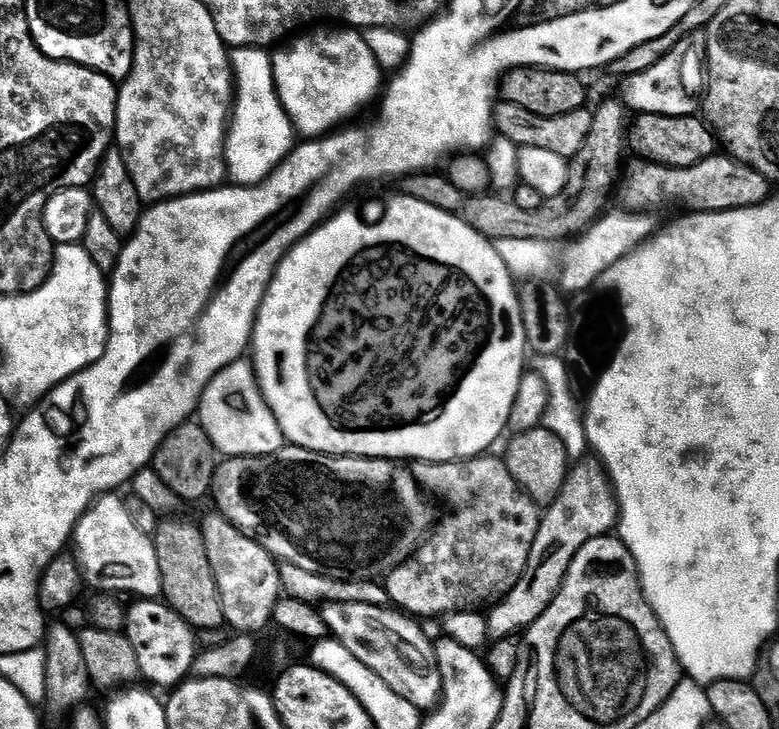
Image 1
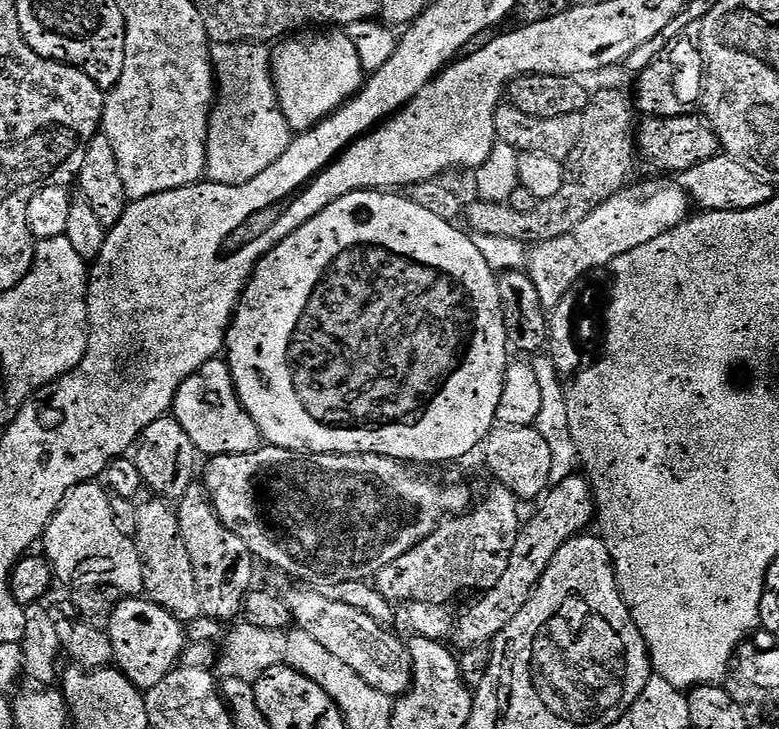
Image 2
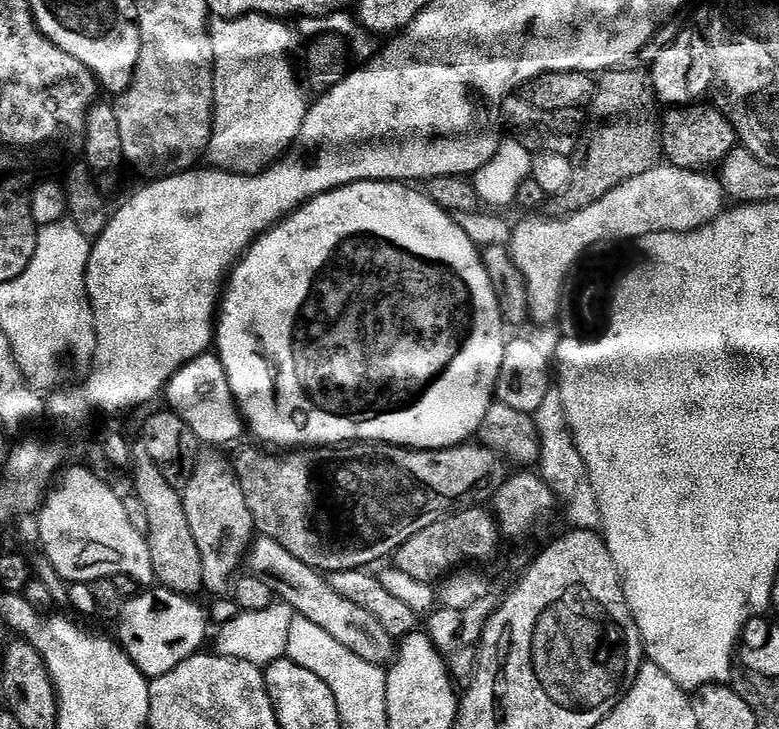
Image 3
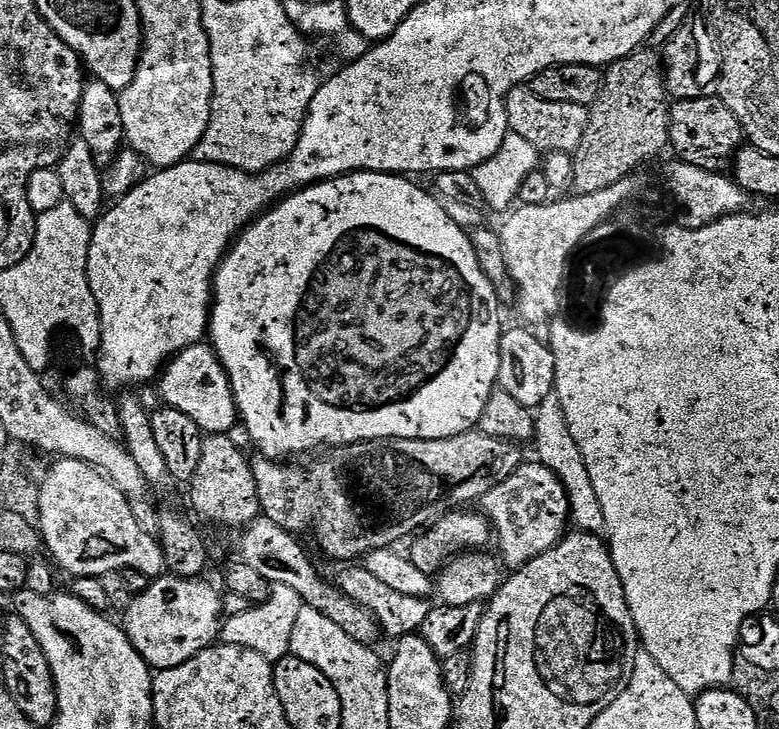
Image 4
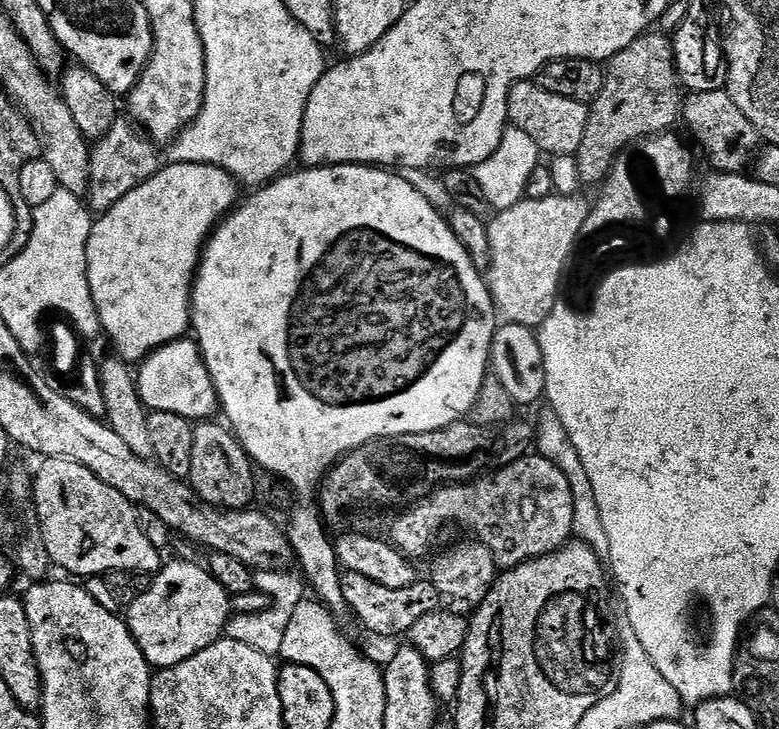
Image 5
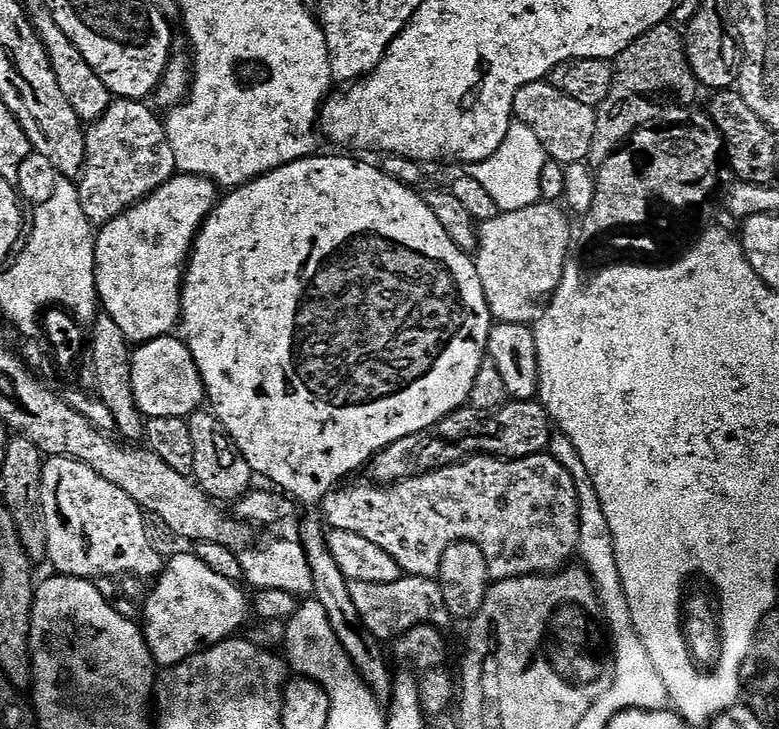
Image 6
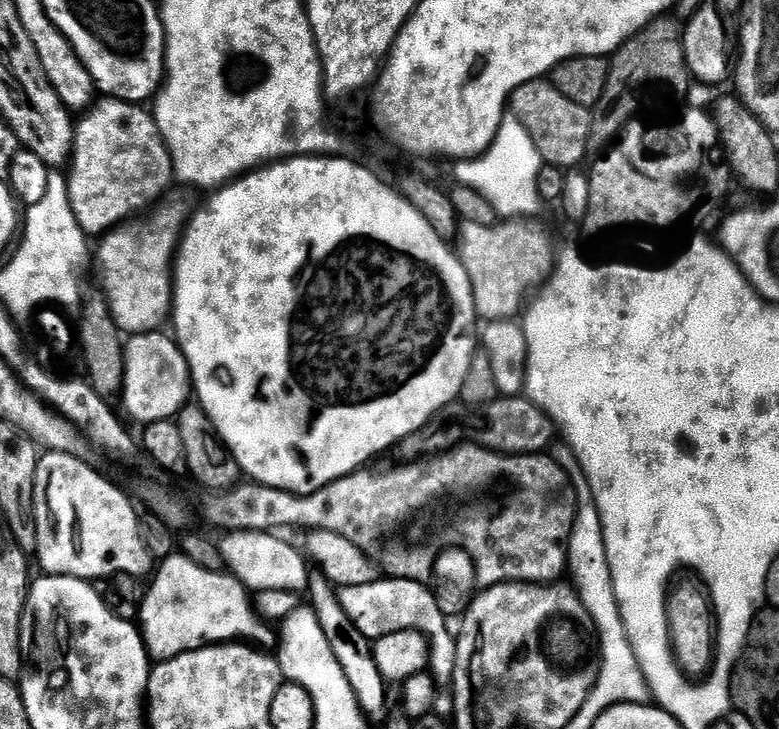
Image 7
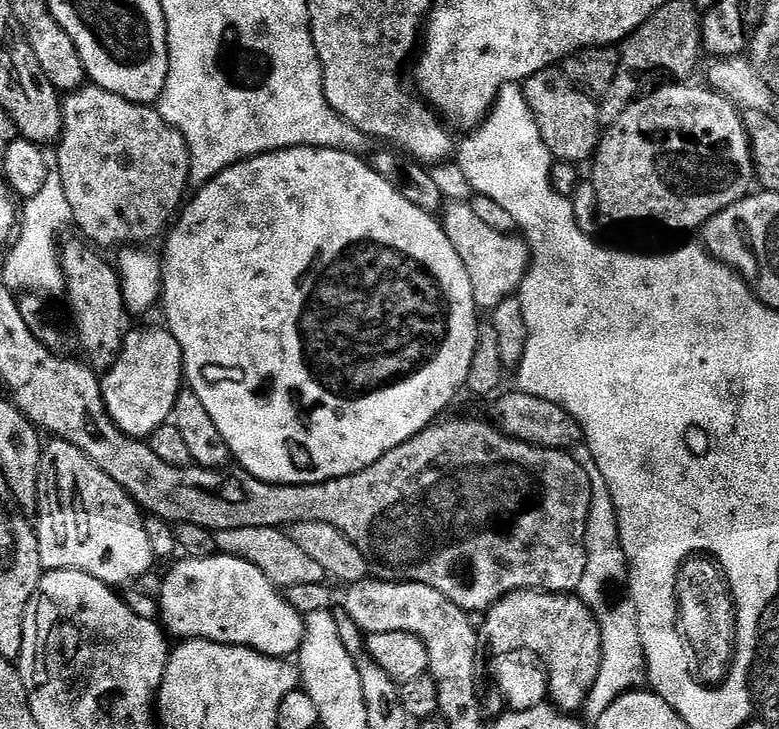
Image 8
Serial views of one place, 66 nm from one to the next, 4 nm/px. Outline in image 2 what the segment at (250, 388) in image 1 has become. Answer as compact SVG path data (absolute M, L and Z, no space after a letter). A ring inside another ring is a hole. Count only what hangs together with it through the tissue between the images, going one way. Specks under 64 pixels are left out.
M223 359L206 362L182 384L176 395L174 415L182 430L190 434L190 442L205 457L246 454L261 447L261 430L244 407L232 369Z

